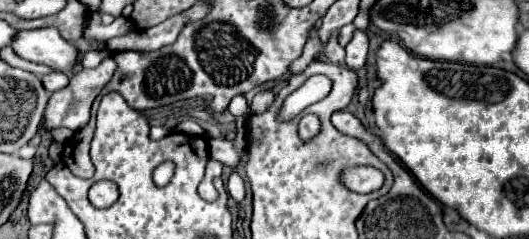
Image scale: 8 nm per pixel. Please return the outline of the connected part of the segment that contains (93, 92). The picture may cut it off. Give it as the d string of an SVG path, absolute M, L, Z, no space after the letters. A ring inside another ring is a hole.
M111 57L103 59L99 63L99 67L95 67L95 69L83 69L83 71L79 71L65 89L55 91L51 95L51 99L47 103L47 109L45 109L43 129L47 133L51 133L53 129L59 129L59 127L67 127L71 131L83 129L87 125L87 121L89 121L89 111L91 111L91 105L93 105L95 97L101 93L101 89L105 87L105 83L111 79L113 71L115 71L115 61Z

